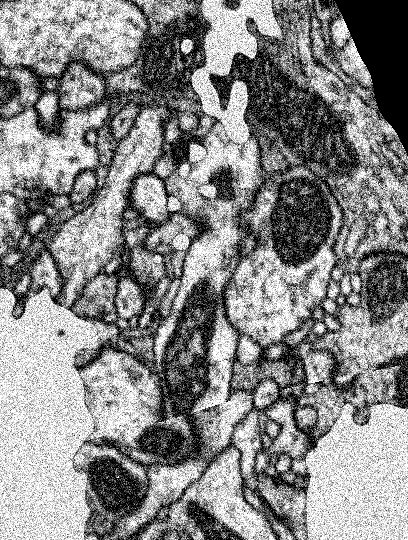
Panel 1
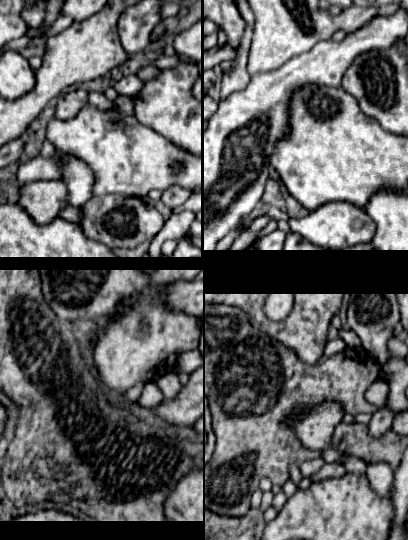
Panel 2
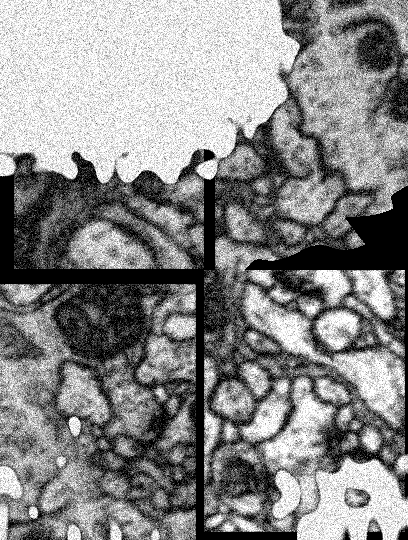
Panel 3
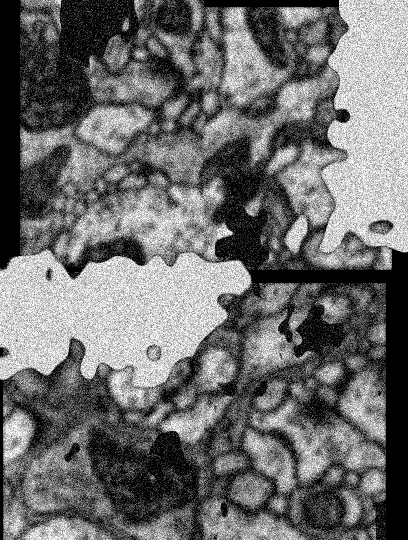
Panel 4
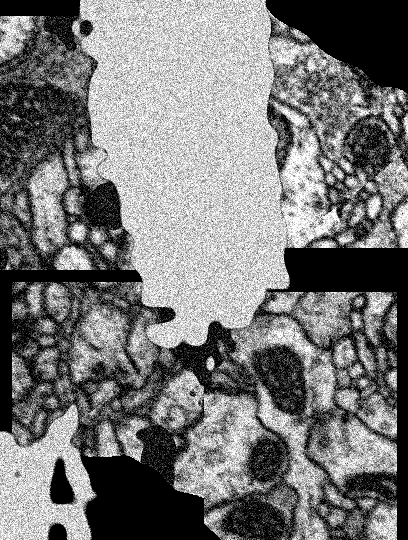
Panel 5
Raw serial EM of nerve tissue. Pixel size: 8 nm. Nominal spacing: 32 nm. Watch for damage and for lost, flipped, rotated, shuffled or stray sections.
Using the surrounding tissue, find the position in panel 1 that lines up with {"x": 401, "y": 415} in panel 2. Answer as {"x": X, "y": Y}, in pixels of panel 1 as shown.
{"x": 275, "y": 404}

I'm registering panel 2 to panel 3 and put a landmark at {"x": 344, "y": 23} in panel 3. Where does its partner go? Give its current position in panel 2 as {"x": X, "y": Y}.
{"x": 292, "y": 127}

